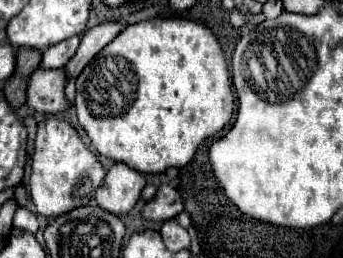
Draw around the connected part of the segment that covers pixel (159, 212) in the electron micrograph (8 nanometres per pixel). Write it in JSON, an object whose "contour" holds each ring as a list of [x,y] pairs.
{"contour":[[[162,185],[158,189],[156,197],[146,203],[142,217],[148,221],[168,221],[168,219],[174,219],[176,215],[180,215],[182,209],[184,209],[184,205],[182,205],[180,193],[170,185]]]}

